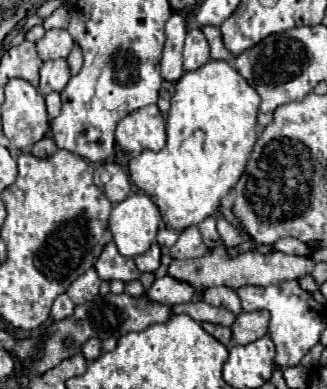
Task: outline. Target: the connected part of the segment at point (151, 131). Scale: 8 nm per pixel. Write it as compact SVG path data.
M158 105L140 107L128 113L116 129L116 143L122 151L140 153L144 149L160 151L166 145L166 123Z

